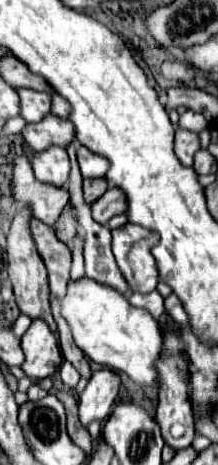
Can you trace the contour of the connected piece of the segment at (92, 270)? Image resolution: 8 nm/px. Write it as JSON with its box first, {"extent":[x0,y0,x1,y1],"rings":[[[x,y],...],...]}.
{"extent":[66,139,128,295],"rings":[[[74,139],[66,147],[71,163],[68,192],[72,204],[76,207],[76,213],[78,213],[78,223],[80,223],[80,227],[82,227],[82,231],[84,231],[84,237],[86,237],[86,243],[84,243],[86,277],[90,277],[90,279],[94,279],[94,281],[98,281],[98,283],[102,283],[102,285],[108,285],[108,287],[112,287],[112,289],[116,289],[116,291],[120,291],[120,293],[124,295],[124,293],[128,291],[128,283],[124,283],[124,277],[120,275],[120,271],[118,271],[118,267],[116,267],[116,261],[114,261],[114,255],[112,255],[112,251],[110,251],[110,229],[104,227],[104,225],[100,225],[100,223],[96,223],[96,221],[92,219],[92,215],[90,215],[90,205],[84,200],[82,190],[83,177],[76,157],[76,151],[79,146],[80,143],[78,143],[77,139]]]}

